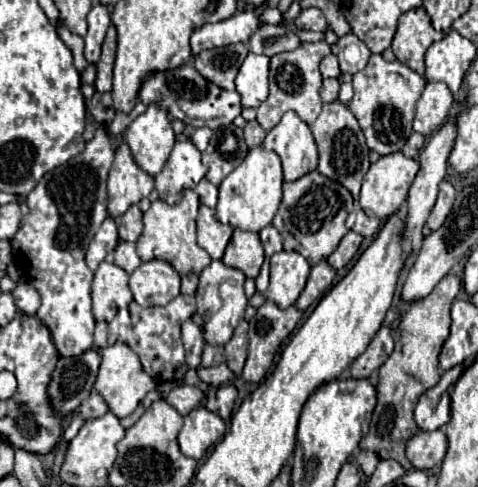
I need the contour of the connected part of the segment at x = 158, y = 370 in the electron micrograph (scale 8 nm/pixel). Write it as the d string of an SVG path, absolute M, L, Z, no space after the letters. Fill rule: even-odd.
M178 294L166 306L140 306L137 309L120 309L114 319L109 322L108 344L117 341L126 342L140 358L144 370L154 378L154 382L182 382L184 374L188 372L188 364L184 360L184 346L180 340L180 326L196 312L196 300L188 294Z

